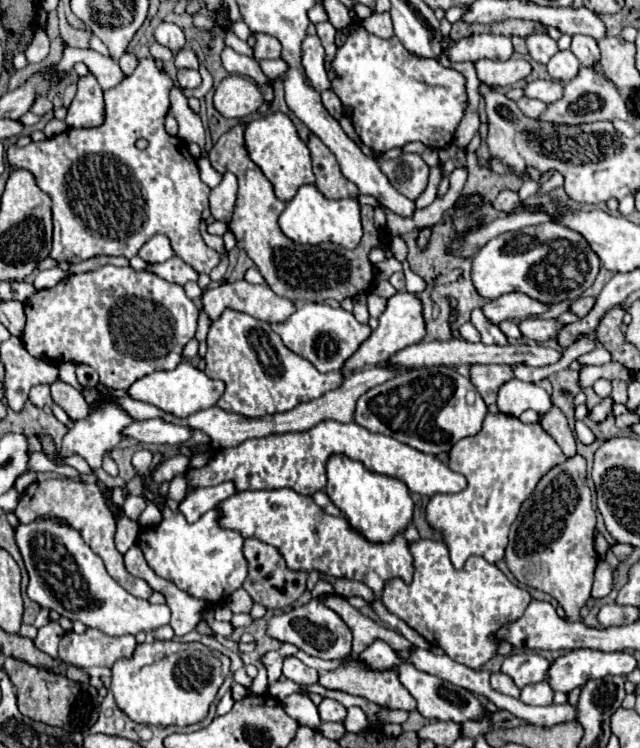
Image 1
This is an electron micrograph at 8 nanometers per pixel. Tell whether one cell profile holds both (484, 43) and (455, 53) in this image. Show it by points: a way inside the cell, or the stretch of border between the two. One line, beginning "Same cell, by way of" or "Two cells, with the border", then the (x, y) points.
Same cell, by way of (470, 50)

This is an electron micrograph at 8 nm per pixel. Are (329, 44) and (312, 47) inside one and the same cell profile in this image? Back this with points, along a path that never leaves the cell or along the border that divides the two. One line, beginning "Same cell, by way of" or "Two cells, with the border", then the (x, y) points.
Two cells, with the border (317, 35), (322, 41), (327, 54), (325, 67), (327, 68), (327, 75), (331, 79)

